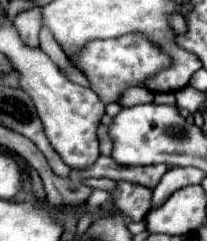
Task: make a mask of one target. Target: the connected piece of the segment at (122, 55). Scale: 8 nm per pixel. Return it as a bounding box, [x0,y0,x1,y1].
[78,35,170,103]

